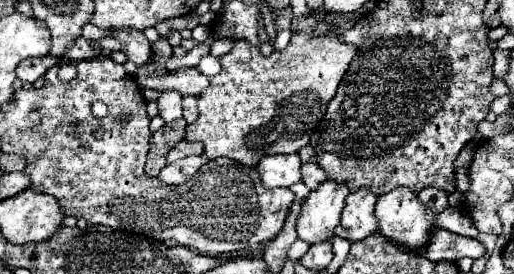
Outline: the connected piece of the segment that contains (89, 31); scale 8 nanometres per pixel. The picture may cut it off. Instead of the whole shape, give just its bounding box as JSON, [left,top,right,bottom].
[81,23,112,40]

